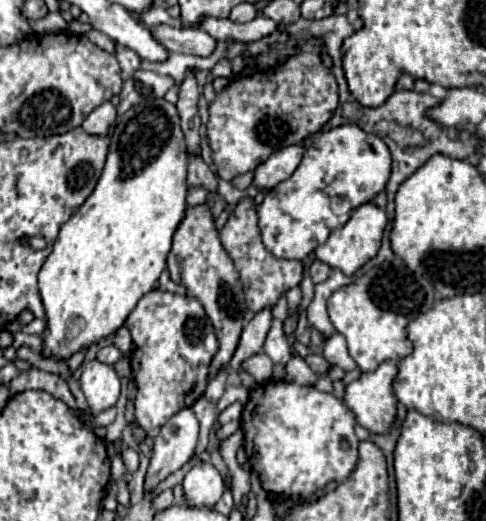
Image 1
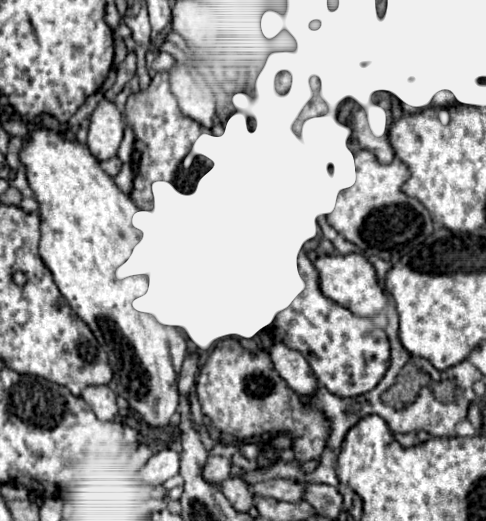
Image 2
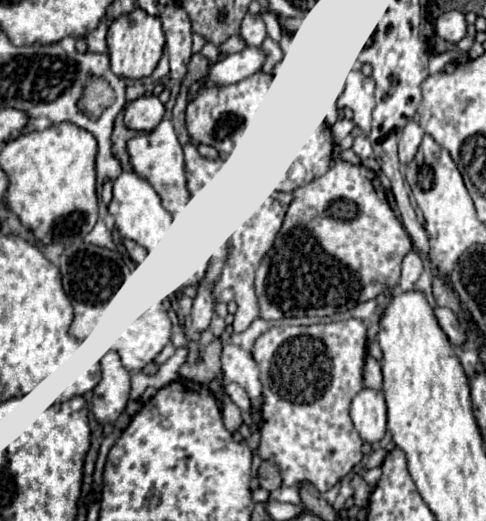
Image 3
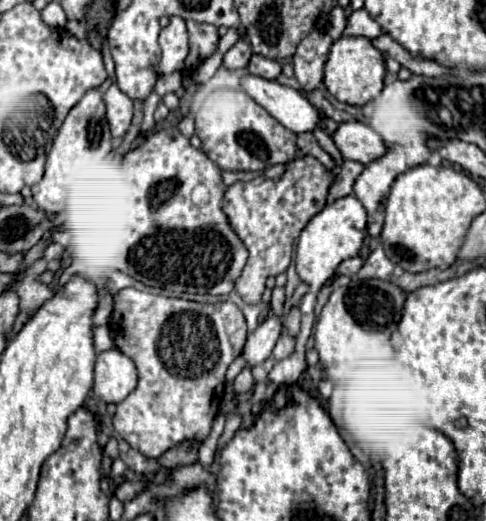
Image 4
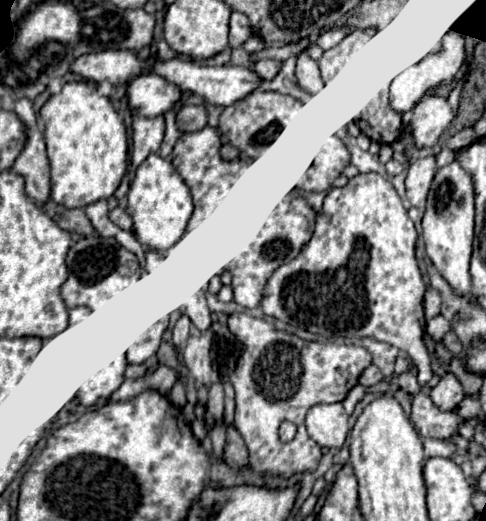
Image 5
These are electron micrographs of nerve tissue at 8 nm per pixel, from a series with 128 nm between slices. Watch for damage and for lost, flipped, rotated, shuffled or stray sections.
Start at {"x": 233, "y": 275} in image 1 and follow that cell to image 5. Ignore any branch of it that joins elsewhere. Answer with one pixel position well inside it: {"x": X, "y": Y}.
{"x": 357, "y": 274}

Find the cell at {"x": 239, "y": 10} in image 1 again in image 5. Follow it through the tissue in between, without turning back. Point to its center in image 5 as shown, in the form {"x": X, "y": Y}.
{"x": 308, "y": 73}

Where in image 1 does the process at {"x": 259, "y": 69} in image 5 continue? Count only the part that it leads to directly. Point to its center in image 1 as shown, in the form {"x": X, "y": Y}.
{"x": 192, "y": 41}

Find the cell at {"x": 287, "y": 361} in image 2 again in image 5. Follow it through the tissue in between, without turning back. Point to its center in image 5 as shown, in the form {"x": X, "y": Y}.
{"x": 150, "y": 96}

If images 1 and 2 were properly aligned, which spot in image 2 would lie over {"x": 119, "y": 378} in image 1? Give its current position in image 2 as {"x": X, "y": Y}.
{"x": 122, "y": 141}

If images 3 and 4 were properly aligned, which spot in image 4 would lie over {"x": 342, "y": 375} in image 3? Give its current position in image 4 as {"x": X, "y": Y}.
{"x": 145, "y": 345}

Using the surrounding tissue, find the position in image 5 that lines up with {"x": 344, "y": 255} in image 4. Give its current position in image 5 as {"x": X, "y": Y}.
{"x": 136, "y": 218}

